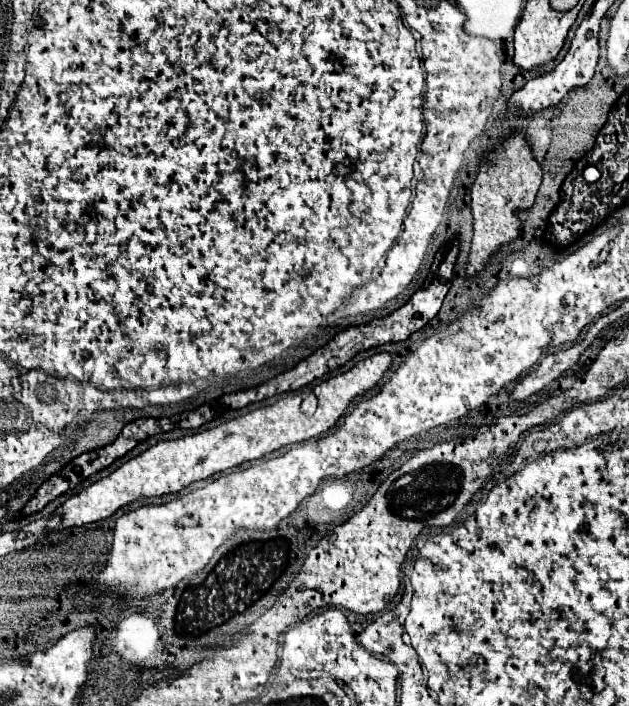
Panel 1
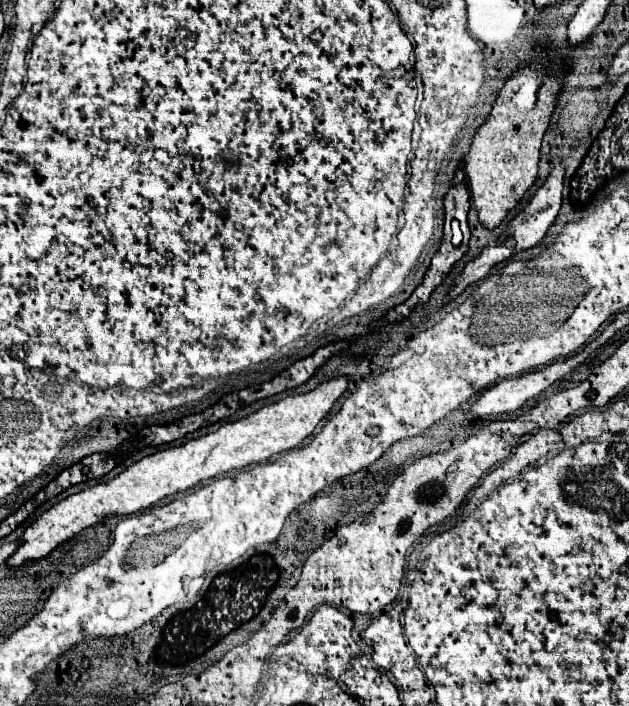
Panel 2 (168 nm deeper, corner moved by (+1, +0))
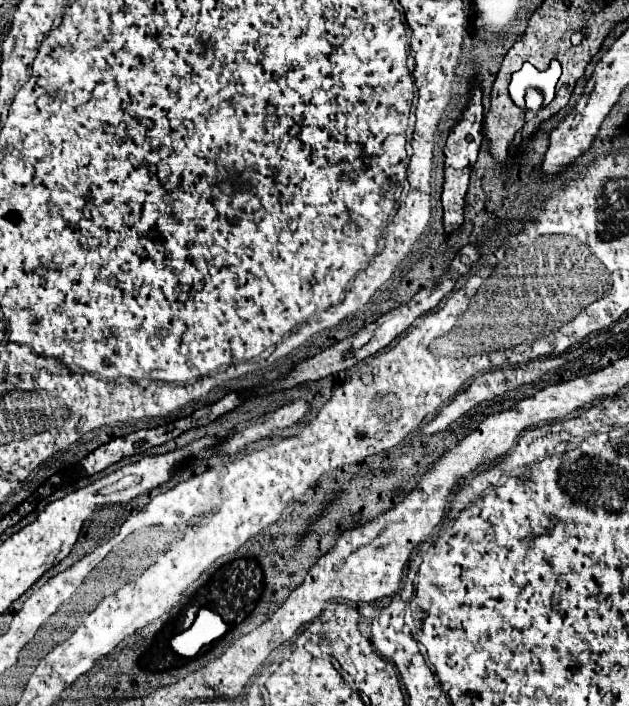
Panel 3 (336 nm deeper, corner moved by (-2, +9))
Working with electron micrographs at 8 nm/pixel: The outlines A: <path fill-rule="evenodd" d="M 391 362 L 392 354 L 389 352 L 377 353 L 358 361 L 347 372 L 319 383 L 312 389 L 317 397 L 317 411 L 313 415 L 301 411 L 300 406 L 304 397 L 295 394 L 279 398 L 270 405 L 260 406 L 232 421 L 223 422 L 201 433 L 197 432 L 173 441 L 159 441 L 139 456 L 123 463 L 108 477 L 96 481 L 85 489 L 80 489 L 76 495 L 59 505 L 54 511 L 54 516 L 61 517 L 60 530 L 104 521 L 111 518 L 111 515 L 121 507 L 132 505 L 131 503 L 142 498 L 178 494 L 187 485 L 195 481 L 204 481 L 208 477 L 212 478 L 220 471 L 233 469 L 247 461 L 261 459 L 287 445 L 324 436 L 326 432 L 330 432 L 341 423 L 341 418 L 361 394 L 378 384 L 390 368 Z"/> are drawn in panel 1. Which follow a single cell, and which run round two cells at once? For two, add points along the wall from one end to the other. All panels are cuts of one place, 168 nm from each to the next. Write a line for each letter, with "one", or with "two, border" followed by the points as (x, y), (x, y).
A: one

